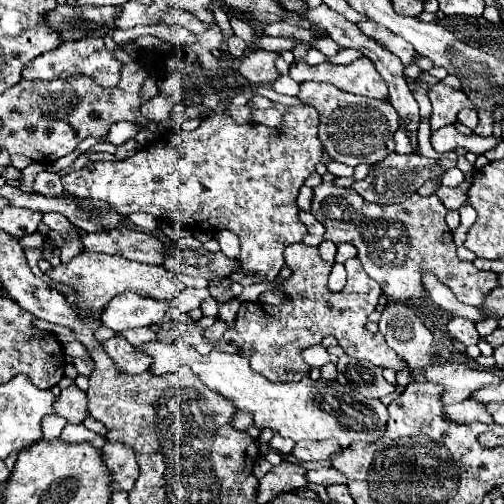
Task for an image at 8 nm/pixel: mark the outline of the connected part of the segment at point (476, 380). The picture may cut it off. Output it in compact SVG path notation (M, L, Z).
M437 362L425 369L424 377L427 381L444 387L440 395L442 405L460 403L468 399L474 389L500 381L498 375L470 363Z

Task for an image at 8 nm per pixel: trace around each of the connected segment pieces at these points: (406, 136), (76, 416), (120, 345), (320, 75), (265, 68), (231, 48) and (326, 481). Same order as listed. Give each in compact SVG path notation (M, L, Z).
M400 123L398 131L394 133L394 143L396 143L396 153L414 153L414 145L410 139L410 131L406 129L404 123Z
M70 385L54 401L54 411L68 423L82 423L88 417L88 397L76 385Z
M120 335L104 341L104 349L106 349L106 355L114 361L114 367L118 373L136 375L136 373L148 371L150 367L150 357L142 353L134 353L134 347Z
M360 57L350 65L334 65L328 61L320 65L308 65L306 61L300 61L292 65L289 76L299 84L300 81L328 81L348 93L368 95L378 100L389 97L387 83L368 57Z
M252 49L244 55L240 73L246 81L250 83L274 83L278 77L278 71L274 67L276 53L274 51L264 51L264 49Z
M230 37L228 39L228 53L232 55L232 57L242 57L244 55L244 49L246 49L246 43L240 39L240 37Z
M318 469L318 471L308 471L306 479L310 483L320 483L320 485L330 485L330 483L346 483L346 477L336 471L336 469Z

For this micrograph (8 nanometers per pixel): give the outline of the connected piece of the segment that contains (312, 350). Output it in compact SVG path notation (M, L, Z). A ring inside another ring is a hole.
M312 345L312 347L308 347L308 349L302 351L302 359L310 367L322 367L324 363L330 361L330 355L328 355L328 351L326 351L324 345Z

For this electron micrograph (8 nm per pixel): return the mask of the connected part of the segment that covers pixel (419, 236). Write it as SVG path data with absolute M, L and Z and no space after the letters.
M326 181L314 187L312 215L324 225L324 239L340 245L350 243L358 249L362 269L370 279L382 285L382 293L396 303L416 301L428 295L422 275L432 271L446 287L452 289L458 301L474 307L482 307L486 295L500 287L498 275L492 271L480 271L474 263L460 261L456 257L456 245L452 231L448 229L444 215L446 207L436 195L420 197L412 195L398 205L378 205L366 201L352 187L338 187L334 181Z

